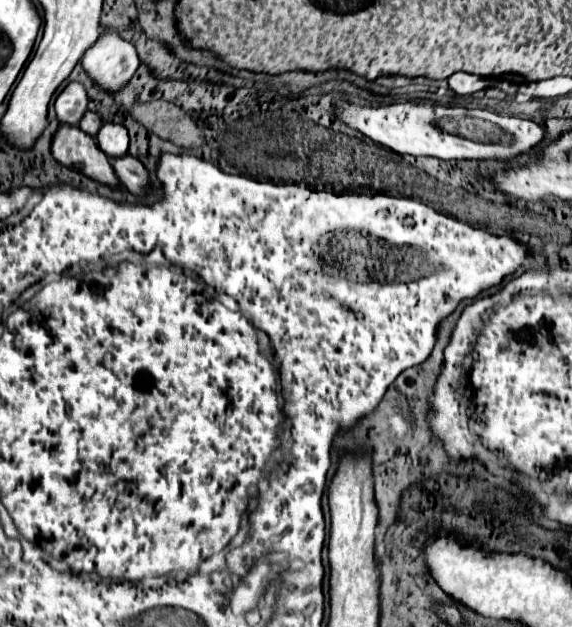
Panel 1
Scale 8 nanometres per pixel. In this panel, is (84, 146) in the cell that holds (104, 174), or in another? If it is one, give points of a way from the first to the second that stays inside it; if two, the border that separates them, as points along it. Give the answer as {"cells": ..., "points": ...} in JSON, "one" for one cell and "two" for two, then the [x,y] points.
{"cells":"one","points":[[91,161]]}

